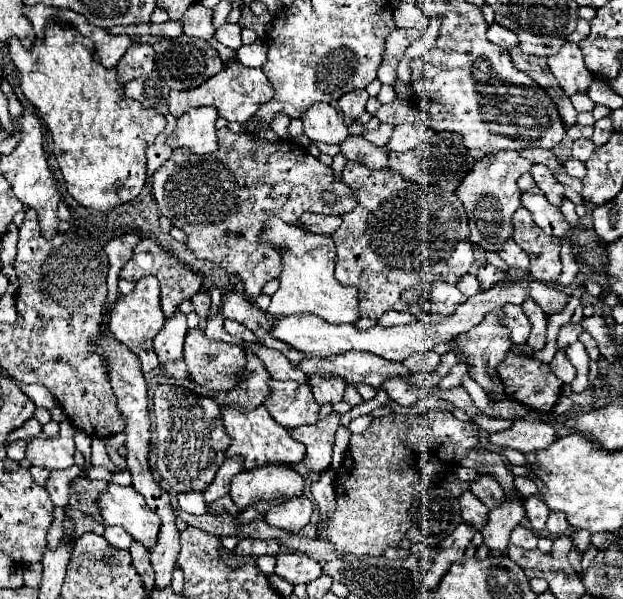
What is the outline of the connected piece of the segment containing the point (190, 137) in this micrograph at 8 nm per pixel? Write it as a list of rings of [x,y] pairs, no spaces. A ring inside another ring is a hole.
[[[196,107],[192,111],[186,111],[180,119],[172,135],[168,135],[166,143],[176,147],[186,147],[188,151],[196,155],[214,153],[218,151],[218,139],[216,139],[216,123],[218,115],[214,107]]]

